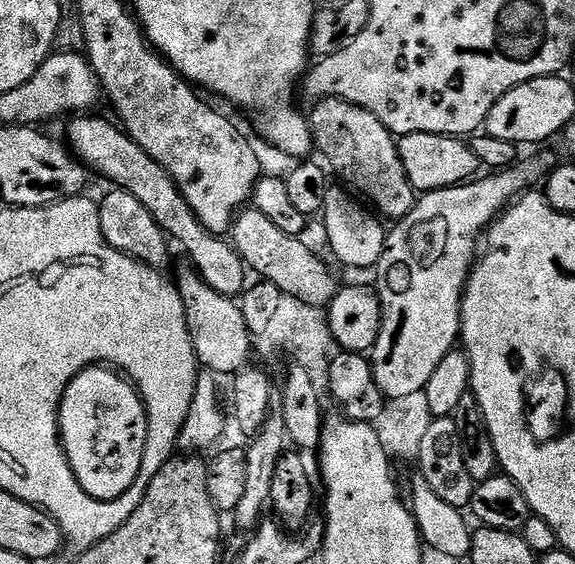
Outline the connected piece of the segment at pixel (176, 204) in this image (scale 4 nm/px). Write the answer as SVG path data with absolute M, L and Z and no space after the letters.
M77 116L70 121L73 122L69 126L67 139L70 151L90 171L98 170L107 181L113 182L109 184L131 192L131 196L135 196L135 200L139 200L139 204L143 204L143 208L147 208L147 212L155 216L166 235L185 249L185 254L189 257L186 259L197 267L201 279L211 284L215 292L240 295L247 286L247 267L232 245L224 237L212 234L201 223L199 216L195 216L195 212L191 210L191 204L187 204L187 200L183 198L183 192L179 192L171 175L158 162L151 160L151 156L147 156L147 152L143 152L143 148L139 148L139 144L135 144L135 140L131 140L131 136L116 121L89 117L93 116Z

